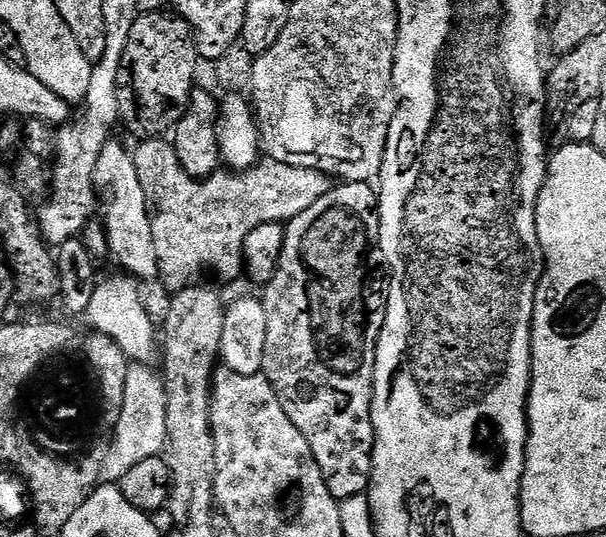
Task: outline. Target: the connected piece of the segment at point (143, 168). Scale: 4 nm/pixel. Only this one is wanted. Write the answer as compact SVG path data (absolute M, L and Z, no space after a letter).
M157 137L138 145L133 153L137 176L141 176L141 188L145 188L147 208L151 211L153 244L159 261L158 281L170 292L196 285L202 279L199 277L207 273L233 281L244 273L243 249L253 228L270 222L286 224L313 208L333 188L332 179L320 170L306 170L274 160L260 161L242 173L218 172L200 180L181 166L170 141Z

